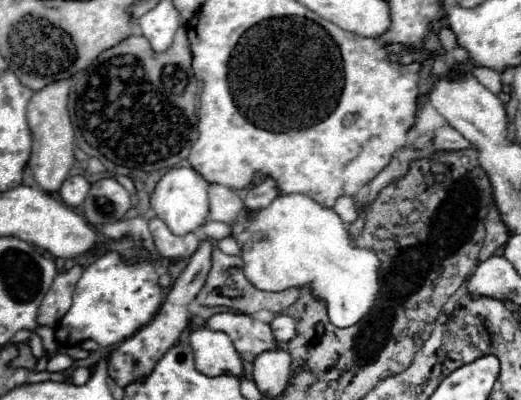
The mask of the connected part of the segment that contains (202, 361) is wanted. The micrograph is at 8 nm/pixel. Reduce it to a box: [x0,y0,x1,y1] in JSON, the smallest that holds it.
[191,328,243,378]

